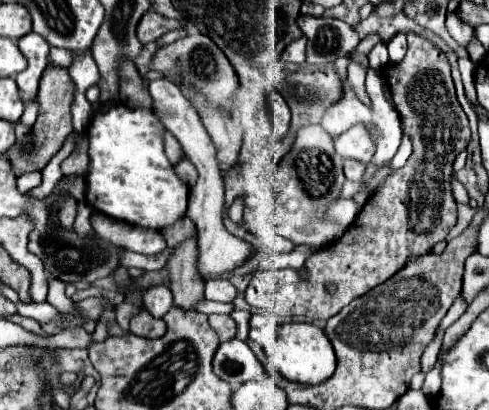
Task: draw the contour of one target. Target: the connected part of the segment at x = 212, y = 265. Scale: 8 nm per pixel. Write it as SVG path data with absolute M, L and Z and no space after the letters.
M154 79L148 83L148 87L150 87L150 95L154 99L154 107L152 107L154 113L162 119L164 127L178 139L186 159L190 159L198 169L198 181L190 191L186 215L194 221L194 225L198 229L198 269L200 269L200 275L204 277L204 275L212 275L212 273L230 271L230 269L242 265L252 255L252 247L246 241L230 235L224 229L224 223L222 223L224 179L222 179L222 171L218 167L214 143L212 143L210 135L206 133L192 103L182 95L182 91L172 81Z

